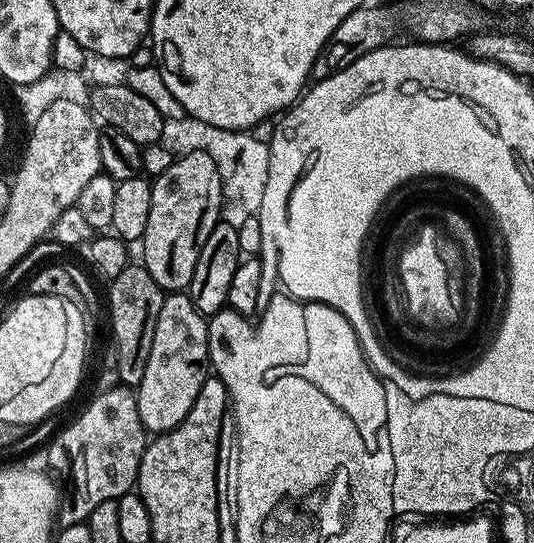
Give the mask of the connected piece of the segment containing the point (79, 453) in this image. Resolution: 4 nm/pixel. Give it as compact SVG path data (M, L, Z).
M117 386L94 398L92 407L85 405L81 416L55 437L54 443L72 455L72 472L80 476L80 484L72 488L72 508L61 507L61 525L83 524L88 515L107 500L119 500L133 491L136 469L146 447L146 429L138 412L135 391L128 386Z

